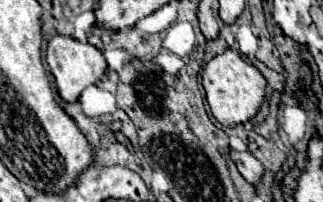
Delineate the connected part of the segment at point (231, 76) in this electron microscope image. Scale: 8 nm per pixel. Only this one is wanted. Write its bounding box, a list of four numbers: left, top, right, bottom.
[202,50,266,126]

